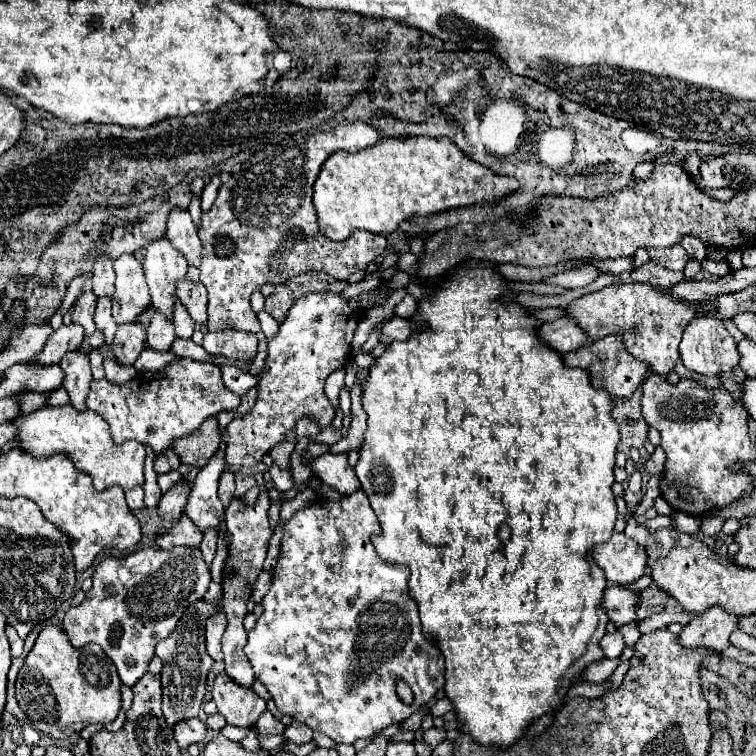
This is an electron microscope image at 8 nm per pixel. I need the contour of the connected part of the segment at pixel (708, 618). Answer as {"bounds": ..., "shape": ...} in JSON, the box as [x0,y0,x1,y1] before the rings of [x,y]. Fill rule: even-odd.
{"bounds":[680,606,738,652],"shape":[[[712,606],[702,614],[694,614],[692,622],[680,634],[684,646],[702,646],[722,652],[730,646],[728,638],[737,629],[738,618],[720,606]]]}

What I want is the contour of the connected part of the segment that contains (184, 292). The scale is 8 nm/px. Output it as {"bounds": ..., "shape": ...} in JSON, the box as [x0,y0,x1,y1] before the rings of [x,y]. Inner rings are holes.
{"bounds":[176,278,208,324],"shape":[[[182,278],[180,282],[176,282],[176,296],[188,308],[188,312],[196,324],[206,322],[208,294],[206,294],[206,286],[202,282],[192,282],[188,278]]]}

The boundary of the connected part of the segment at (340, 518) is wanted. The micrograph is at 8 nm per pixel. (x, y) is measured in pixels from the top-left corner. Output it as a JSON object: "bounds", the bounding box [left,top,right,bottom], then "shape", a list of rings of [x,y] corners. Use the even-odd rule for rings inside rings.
{"bounds":[246,488,446,744],"shape":[[[358,488],[354,494],[342,496],[338,502],[326,502],[326,500],[316,500],[314,504],[310,504],[308,508],[300,510],[294,518],[290,518],[286,522],[284,528],[284,538],[280,542],[280,558],[278,564],[272,570],[272,584],[268,594],[262,598],[262,616],[256,620],[254,630],[248,632],[248,644],[246,644],[246,656],[254,668],[256,678],[266,686],[266,690],[270,692],[272,700],[276,702],[276,708],[282,714],[292,716],[294,720],[310,726],[314,732],[326,734],[328,738],[332,738],[334,742],[342,742],[342,744],[354,744],[358,738],[368,738],[372,736],[376,730],[388,728],[392,724],[400,724],[404,722],[408,716],[412,716],[420,706],[428,704],[436,692],[440,688],[444,688],[446,678],[444,678],[444,656],[442,652],[432,646],[432,640],[426,638],[422,634],[422,624],[418,618],[418,606],[412,600],[412,596],[408,594],[408,568],[400,566],[400,564],[386,564],[380,562],[376,556],[376,550],[370,542],[372,534],[380,532],[380,522],[372,510],[372,506],[368,506],[368,498],[366,494]],[[402,680],[410,686],[410,690],[414,692],[414,702],[412,704],[404,704],[396,692],[396,682]]]}

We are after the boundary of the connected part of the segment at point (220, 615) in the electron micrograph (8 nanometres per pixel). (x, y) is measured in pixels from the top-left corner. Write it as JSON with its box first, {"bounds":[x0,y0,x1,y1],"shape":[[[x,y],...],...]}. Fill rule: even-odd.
{"bounds":[206,604,226,662],"shape":[[[216,604],[216,612],[206,620],[206,648],[208,654],[218,662],[222,660],[222,634],[226,630],[226,616],[220,604]]]}

